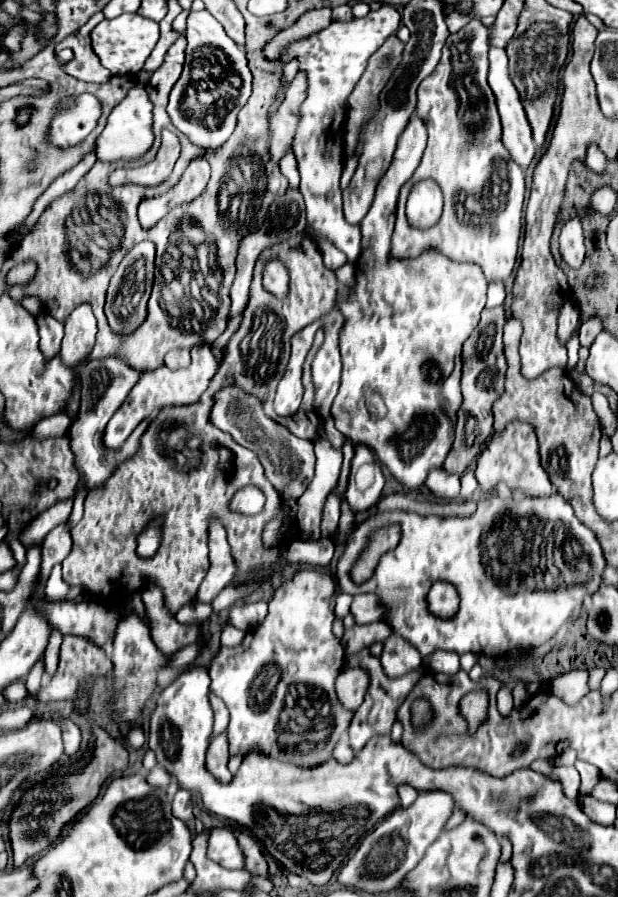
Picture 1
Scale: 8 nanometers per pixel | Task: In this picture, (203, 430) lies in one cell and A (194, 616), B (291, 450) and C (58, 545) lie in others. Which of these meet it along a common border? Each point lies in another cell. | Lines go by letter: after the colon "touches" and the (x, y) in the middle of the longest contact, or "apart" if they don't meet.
A: touches (184, 605)
B: touches (246, 448)
C: touches (71, 546)

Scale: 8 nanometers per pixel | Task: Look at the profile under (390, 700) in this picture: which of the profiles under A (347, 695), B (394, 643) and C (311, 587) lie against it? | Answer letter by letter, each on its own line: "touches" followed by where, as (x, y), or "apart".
A: touches (369, 681)
B: touches (395, 677)
C: touches (350, 722)

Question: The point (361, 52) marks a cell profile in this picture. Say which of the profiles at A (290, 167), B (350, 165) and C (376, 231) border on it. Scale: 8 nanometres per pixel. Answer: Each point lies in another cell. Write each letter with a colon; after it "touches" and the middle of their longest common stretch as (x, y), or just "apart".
A: touches (297, 169)
B: touches (341, 174)
C: touches (361, 239)

